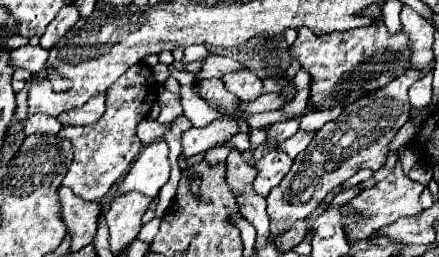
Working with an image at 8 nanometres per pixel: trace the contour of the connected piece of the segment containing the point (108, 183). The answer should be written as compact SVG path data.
M135 64L129 68L113 86L107 88L107 110L97 124L91 126L63 126L61 138L71 140L75 148L75 158L69 172L63 178L63 186L69 186L83 200L101 200L109 188L131 168L133 160L141 152L135 128L147 118L153 102L157 100L157 82L151 68L145 64Z

